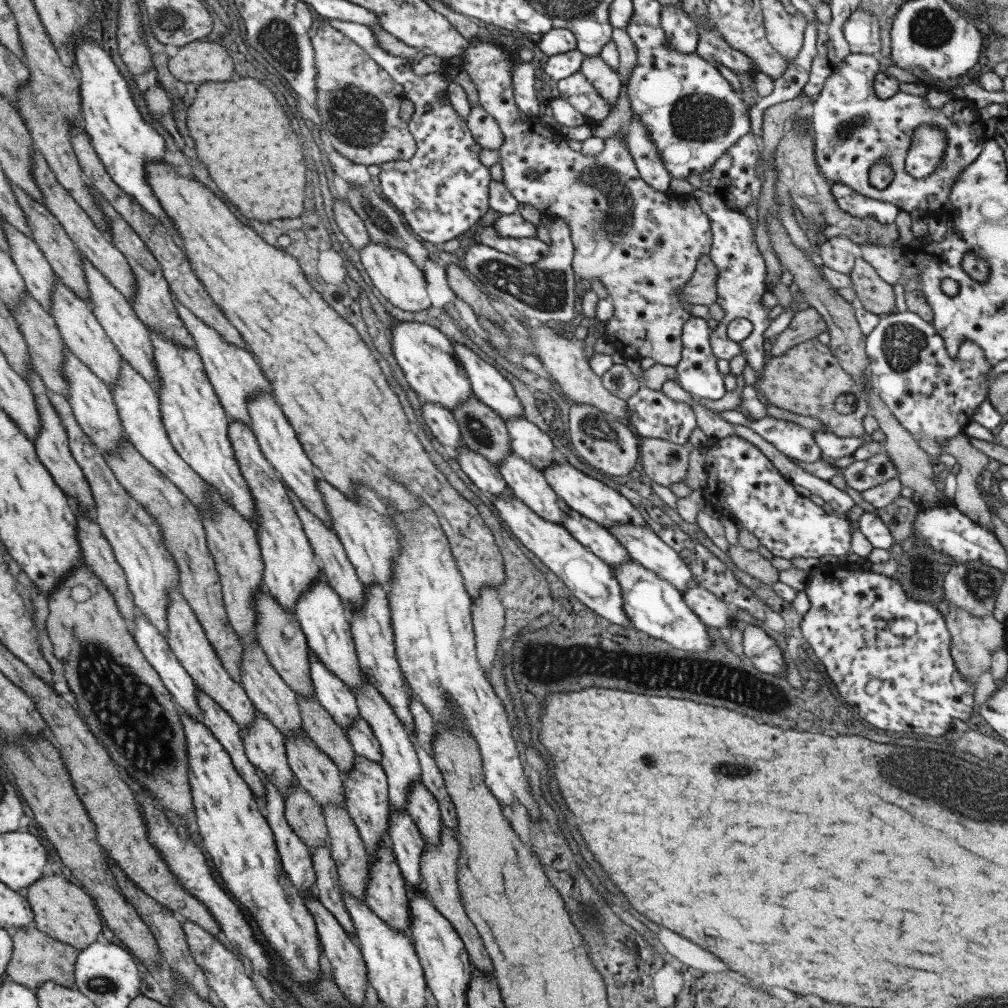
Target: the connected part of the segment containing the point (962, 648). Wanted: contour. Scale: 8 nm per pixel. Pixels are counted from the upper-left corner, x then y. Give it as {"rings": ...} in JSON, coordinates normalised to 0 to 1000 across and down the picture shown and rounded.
{"rings":[[[943,600],[937,612],[939,624],[943,629],[942,647],[948,663],[956,673],[963,675],[968,681],[974,669],[982,666],[984,648],[999,641],[997,639],[997,620],[994,617],[988,616],[985,608],[969,612],[964,611],[959,605]]]}

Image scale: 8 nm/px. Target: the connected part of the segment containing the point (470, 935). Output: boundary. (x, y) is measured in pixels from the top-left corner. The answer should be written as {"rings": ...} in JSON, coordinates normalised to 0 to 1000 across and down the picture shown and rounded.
{"rings":[[[439,817],[436,834],[433,837],[422,835],[422,844],[419,846],[416,857],[418,872],[420,873],[419,877],[431,901],[448,916],[450,923],[452,923],[455,930],[459,933],[470,962],[474,962],[476,965],[480,962],[482,966],[488,966],[488,952],[482,946],[482,940],[478,938],[478,931],[474,929],[470,917],[464,913],[462,902],[459,900],[453,870],[455,849],[456,840],[452,829],[447,821]]]}

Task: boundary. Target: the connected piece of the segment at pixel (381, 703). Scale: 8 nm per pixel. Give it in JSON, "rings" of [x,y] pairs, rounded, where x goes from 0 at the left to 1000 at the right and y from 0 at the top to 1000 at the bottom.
{"rings":[[[364,672],[360,680],[350,687],[350,689],[353,691],[356,710],[365,716],[369,726],[375,733],[379,747],[378,761],[384,770],[386,796],[389,798],[389,803],[403,805],[402,800],[404,799],[406,782],[413,775],[418,776],[418,764],[409,730],[405,728],[400,716],[395,712],[391,703],[383,696],[379,688],[375,687],[375,684],[364,675]]]}

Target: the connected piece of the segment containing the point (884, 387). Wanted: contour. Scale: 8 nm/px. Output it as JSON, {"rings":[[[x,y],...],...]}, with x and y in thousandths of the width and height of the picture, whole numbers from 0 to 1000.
{"rings":[[[899,309],[896,312],[885,310],[874,313],[872,321],[865,327],[865,329],[858,335],[858,350],[862,355],[862,379],[866,383],[866,387],[871,390],[871,393],[879,400],[879,403],[884,407],[884,410],[893,418],[893,421],[906,431],[910,439],[924,452],[935,451],[934,438],[940,436],[948,436],[957,427],[957,423],[963,418],[966,409],[970,405],[972,399],[976,399],[981,394],[981,385],[984,375],[980,372],[983,361],[978,357],[976,348],[972,347],[970,343],[962,343],[962,349],[958,349],[958,355],[954,351],[950,351],[950,355],[945,356],[938,347],[938,339],[935,333],[927,325],[923,318],[915,317],[911,312]]]}

